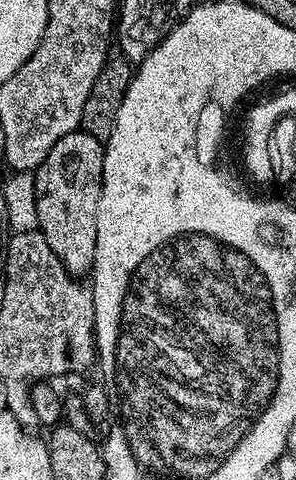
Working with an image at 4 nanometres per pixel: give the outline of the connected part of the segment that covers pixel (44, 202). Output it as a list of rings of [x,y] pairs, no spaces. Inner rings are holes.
[[[87,132],[64,134],[42,163],[41,171],[54,172],[46,184],[39,183],[38,201],[34,203],[36,224],[42,237],[52,246],[56,258],[76,278],[89,273],[94,266],[96,218],[102,193],[102,152],[100,142]]]

